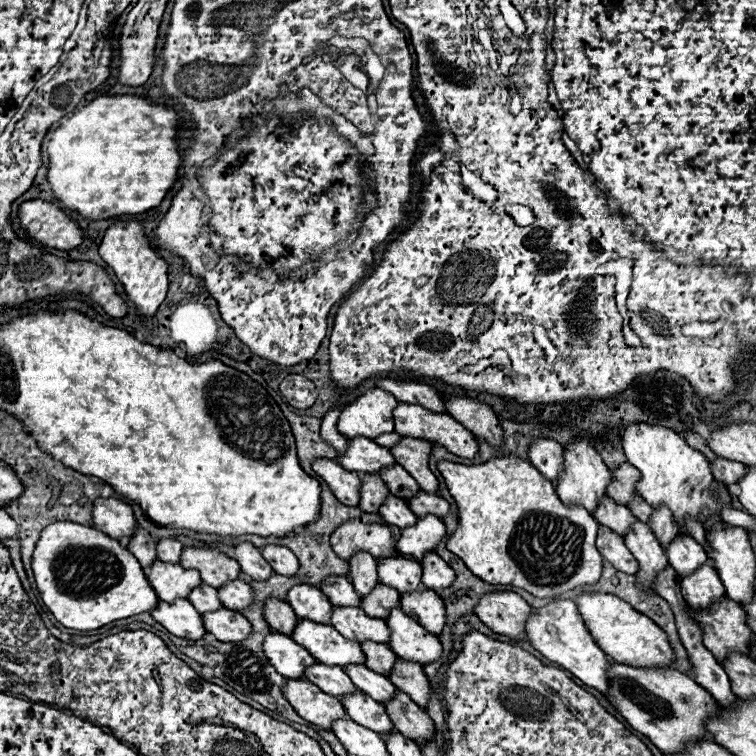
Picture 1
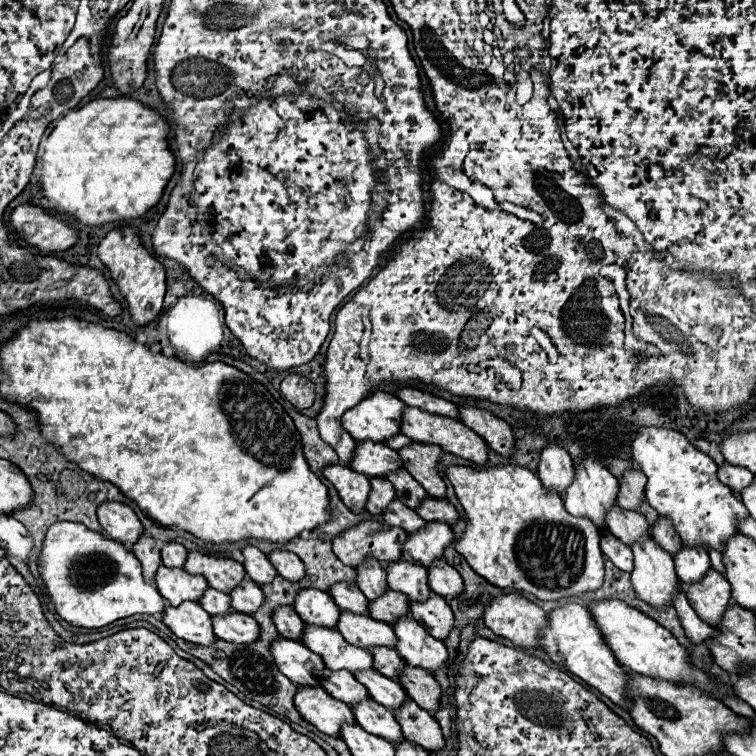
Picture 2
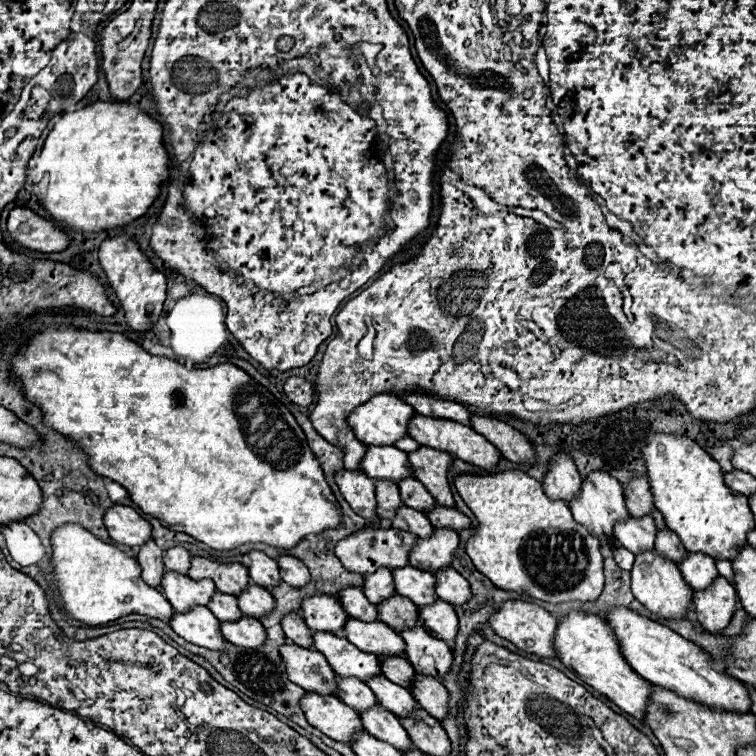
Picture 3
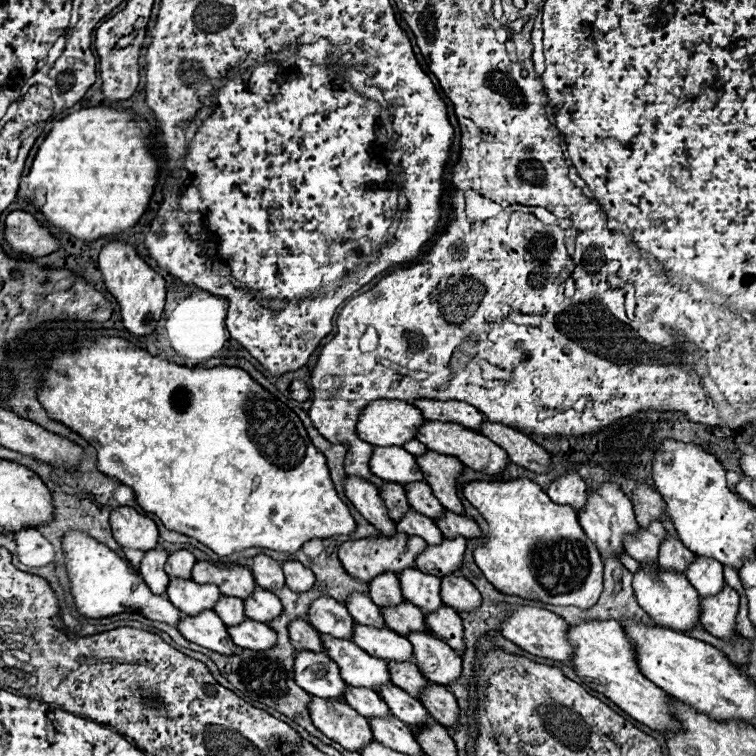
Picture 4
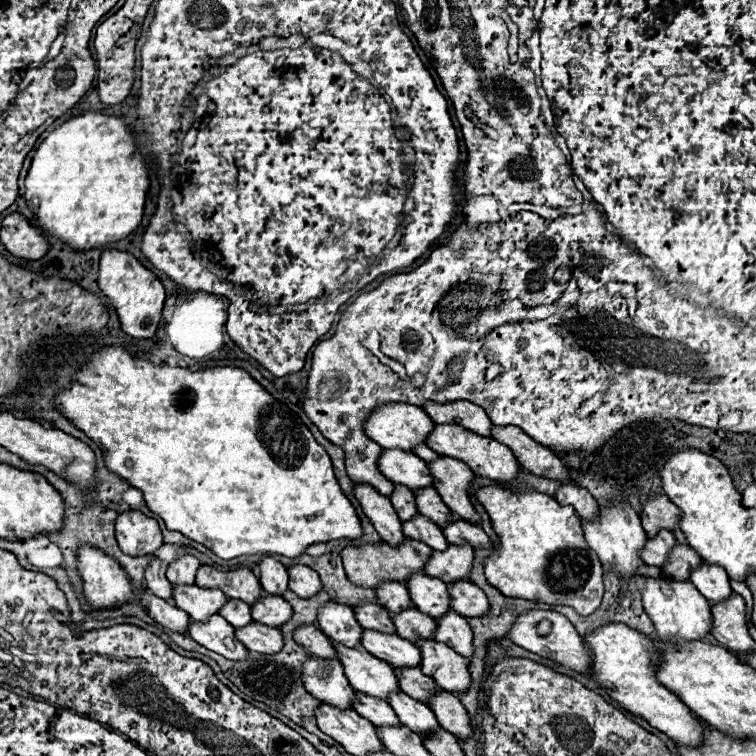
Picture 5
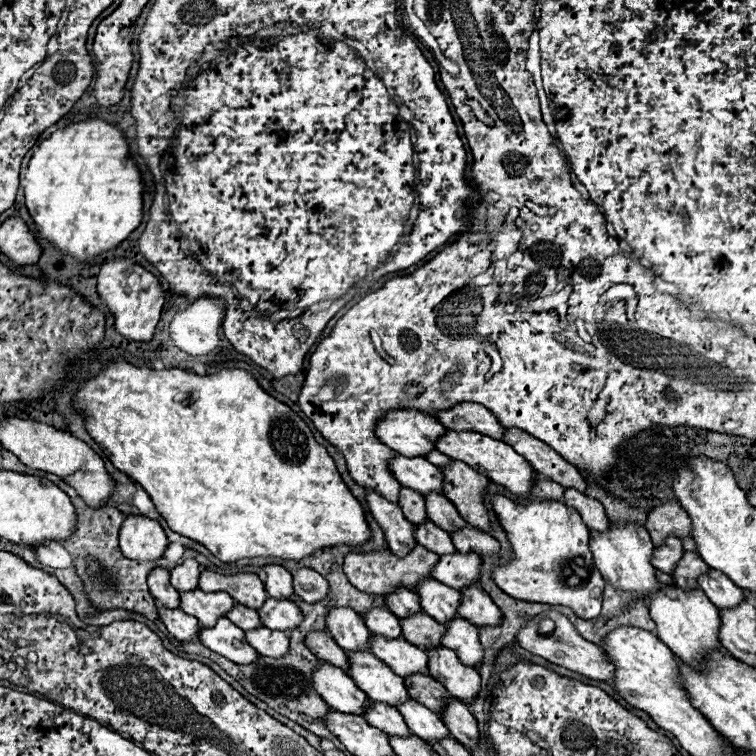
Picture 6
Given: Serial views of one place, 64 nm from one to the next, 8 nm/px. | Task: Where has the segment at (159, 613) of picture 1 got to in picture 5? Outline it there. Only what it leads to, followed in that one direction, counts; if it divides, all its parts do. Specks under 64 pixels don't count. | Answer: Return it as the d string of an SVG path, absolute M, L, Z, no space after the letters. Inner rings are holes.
M210 616L206 622L190 622L188 638L198 642L200 646L206 646L208 650L230 658L230 660L244 660L248 656L248 650L236 640L234 626L230 626L222 616Z

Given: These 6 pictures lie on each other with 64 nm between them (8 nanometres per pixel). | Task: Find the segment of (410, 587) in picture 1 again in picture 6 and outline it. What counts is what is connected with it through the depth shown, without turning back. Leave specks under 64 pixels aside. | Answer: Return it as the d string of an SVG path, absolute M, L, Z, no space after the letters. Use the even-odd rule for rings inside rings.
M424 578L416 590L420 596L420 606L422 612L438 620L440 624L452 620L456 616L456 608L460 604L460 592L452 590L450 586L434 580L434 578Z

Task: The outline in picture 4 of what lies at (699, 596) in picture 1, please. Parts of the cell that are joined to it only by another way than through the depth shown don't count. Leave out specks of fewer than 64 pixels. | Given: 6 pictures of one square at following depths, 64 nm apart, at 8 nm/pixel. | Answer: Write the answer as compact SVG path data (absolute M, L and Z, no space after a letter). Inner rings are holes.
M728 584L718 592L718 596L702 596L700 598L700 624L716 638L736 638L734 624L738 614L740 596Z

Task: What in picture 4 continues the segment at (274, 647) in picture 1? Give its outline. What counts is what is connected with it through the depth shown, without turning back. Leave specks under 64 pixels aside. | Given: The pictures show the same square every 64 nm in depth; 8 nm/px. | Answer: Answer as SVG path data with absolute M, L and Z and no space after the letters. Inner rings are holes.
M298 650L294 656L294 680L308 694L318 698L342 700L344 682L340 680L338 666L324 652Z

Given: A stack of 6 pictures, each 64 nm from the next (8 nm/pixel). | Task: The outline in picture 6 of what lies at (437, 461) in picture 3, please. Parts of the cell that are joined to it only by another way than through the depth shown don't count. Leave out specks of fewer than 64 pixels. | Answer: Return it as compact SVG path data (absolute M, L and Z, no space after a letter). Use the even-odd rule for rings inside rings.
M452 460L448 466L440 466L440 470L446 480L446 498L456 506L458 514L470 526L488 530L488 510L484 506L488 478L484 478L460 460Z

